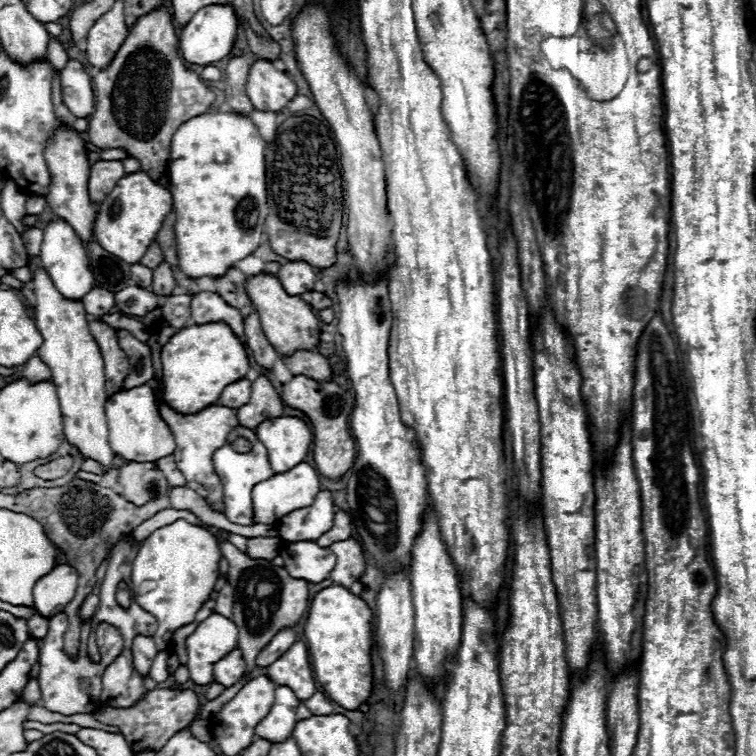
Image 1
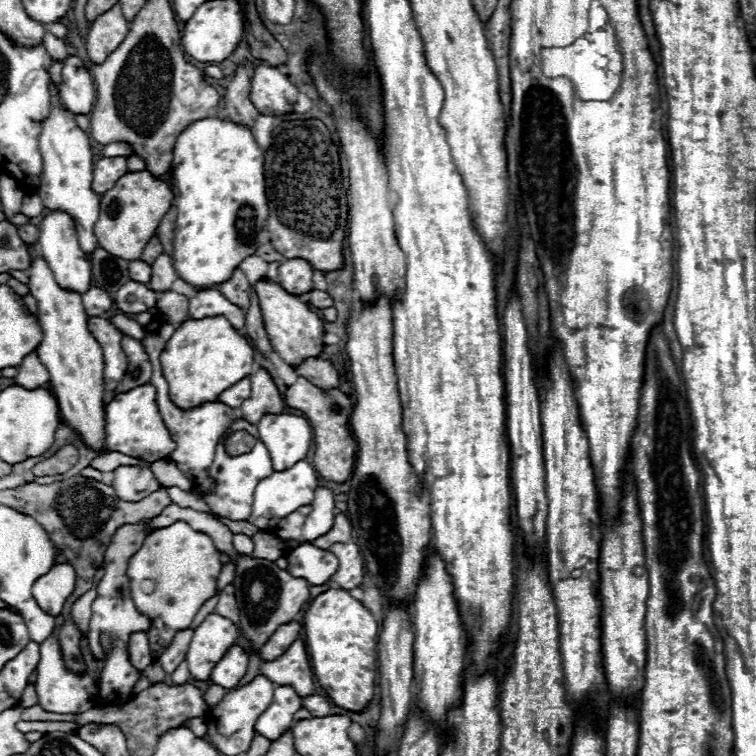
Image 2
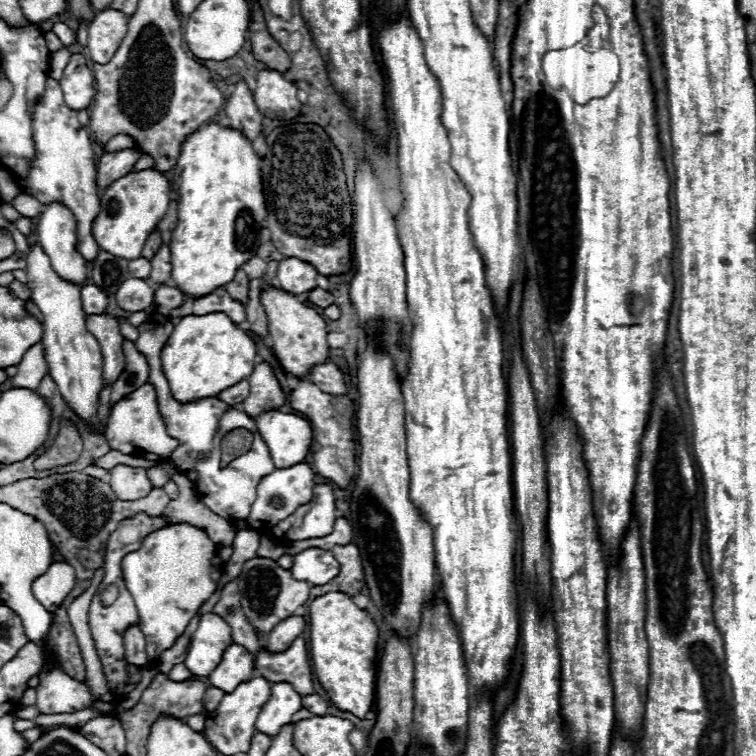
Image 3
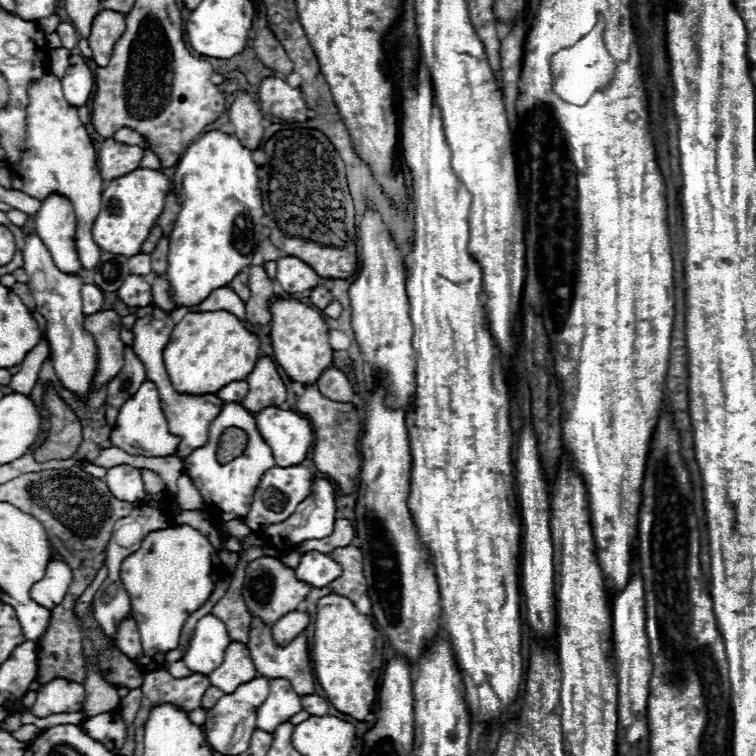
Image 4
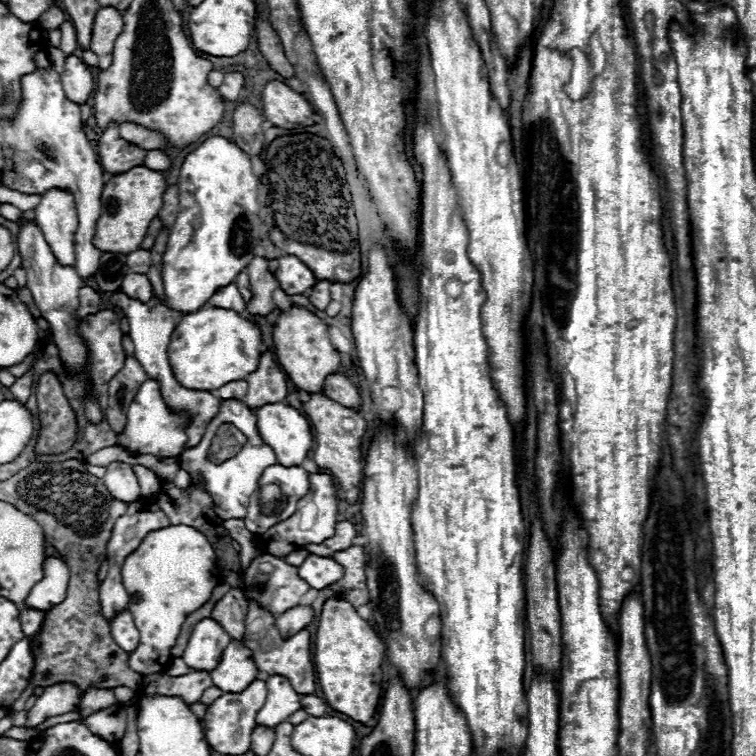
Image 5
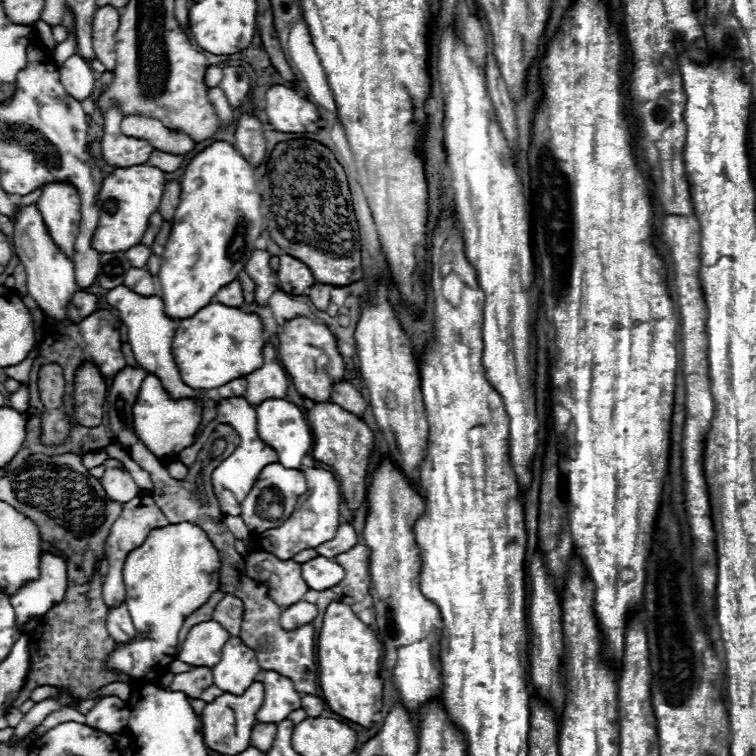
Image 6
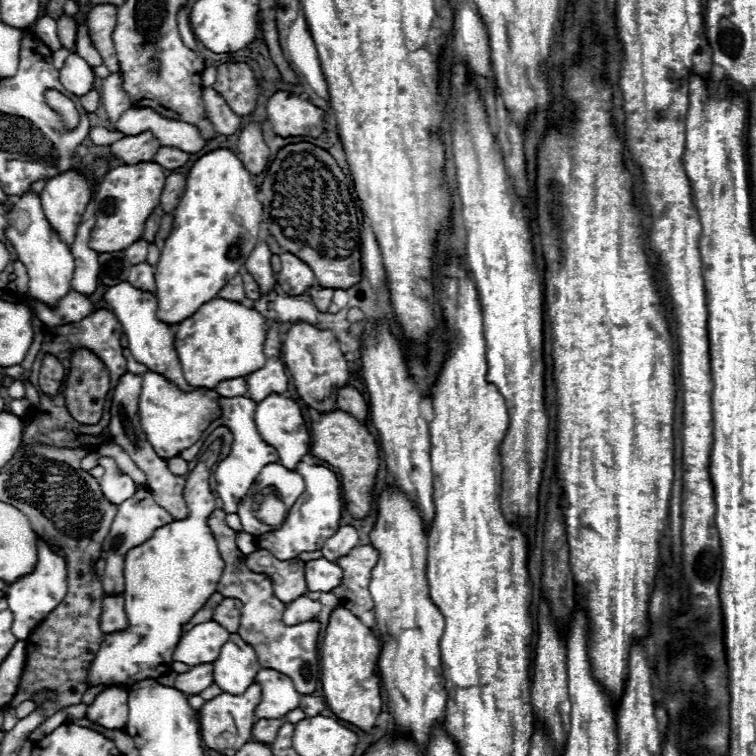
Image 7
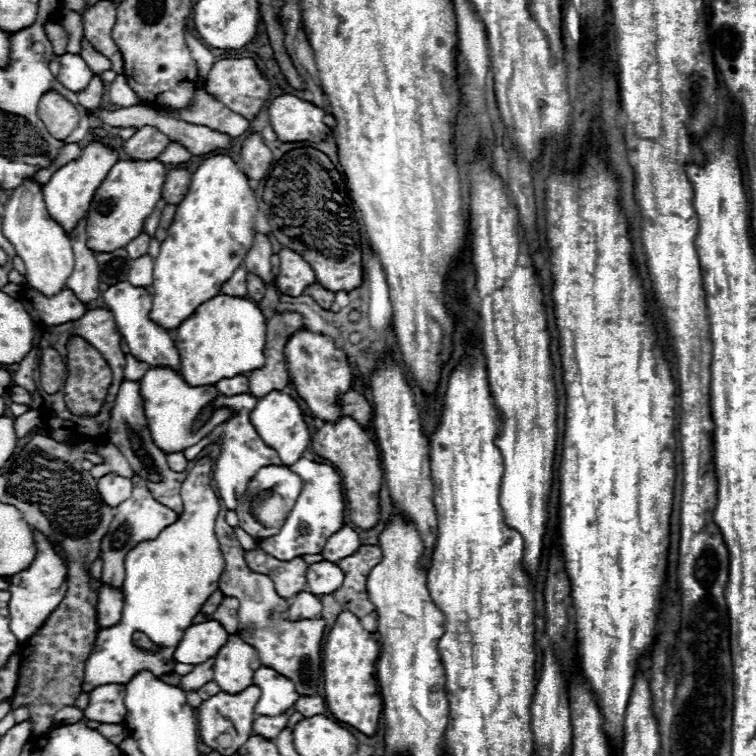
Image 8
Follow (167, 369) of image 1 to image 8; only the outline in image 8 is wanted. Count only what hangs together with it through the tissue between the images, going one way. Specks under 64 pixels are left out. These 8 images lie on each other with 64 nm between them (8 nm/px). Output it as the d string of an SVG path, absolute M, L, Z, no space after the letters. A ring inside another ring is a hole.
M216 294L214 298L206 300L196 308L192 316L188 316L178 328L176 328L176 348L180 354L180 366L182 376L190 386L212 386L218 382L218 378L232 378L234 374L252 372L264 366L264 346L266 346L266 318L262 310L248 302L246 298L234 298Z

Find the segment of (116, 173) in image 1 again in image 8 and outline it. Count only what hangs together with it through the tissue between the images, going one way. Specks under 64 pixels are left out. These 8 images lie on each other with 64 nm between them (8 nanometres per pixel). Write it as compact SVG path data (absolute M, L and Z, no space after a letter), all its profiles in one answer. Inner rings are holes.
M144 126L142 132L136 132L132 138L122 142L122 152L130 160L154 160L158 158L170 140L152 126Z

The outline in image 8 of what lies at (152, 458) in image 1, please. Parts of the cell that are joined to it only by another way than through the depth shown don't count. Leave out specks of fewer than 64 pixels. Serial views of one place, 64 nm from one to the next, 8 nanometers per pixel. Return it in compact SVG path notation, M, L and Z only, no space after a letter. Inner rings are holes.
M150 368L140 380L140 396L142 396L146 422L150 426L150 436L154 438L154 444L160 450L166 450L166 454L174 454L190 448L194 442L202 440L208 432L212 432L214 426L218 426L220 422L232 416L230 410L216 408L212 416L206 420L206 424L194 430L198 414L202 412L204 406L212 404L218 398L218 390L214 386L190 386L184 382L182 376L178 376L170 368Z

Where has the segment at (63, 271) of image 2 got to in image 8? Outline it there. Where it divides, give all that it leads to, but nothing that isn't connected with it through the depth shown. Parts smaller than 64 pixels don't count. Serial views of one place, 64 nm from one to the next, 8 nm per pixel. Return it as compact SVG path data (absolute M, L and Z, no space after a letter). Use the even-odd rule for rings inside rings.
M94 140L88 146L84 146L84 152L78 160L72 160L66 166L58 168L52 174L50 182L42 186L42 194L44 194L44 202L46 202L46 210L48 210L50 218L54 218L66 230L68 236L78 226L78 222L84 218L84 214L88 212L88 206L92 202L96 188L102 184L102 180L106 178L110 168L116 164L116 160L118 160L116 150L106 148L102 142Z

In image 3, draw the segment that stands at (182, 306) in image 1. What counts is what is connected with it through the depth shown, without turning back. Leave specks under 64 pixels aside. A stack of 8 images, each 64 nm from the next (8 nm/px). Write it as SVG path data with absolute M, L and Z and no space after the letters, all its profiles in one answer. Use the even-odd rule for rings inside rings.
M156 286L154 292L154 308L168 318L182 318L182 306L186 298L180 290L172 286Z

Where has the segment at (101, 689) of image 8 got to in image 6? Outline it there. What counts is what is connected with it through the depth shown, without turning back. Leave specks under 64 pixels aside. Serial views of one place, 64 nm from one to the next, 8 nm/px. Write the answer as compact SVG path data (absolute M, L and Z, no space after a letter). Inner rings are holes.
M106 696L86 714L86 724L94 730L112 736L122 734L126 730L128 718L130 718L128 704L116 696Z

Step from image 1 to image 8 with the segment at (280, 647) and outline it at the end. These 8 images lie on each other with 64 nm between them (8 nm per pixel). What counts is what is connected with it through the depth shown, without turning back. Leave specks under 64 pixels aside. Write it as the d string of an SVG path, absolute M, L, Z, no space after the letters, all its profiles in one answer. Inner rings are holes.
M300 592L292 598L290 608L286 612L288 620L302 620L302 618L316 618L322 612L320 600L310 592Z

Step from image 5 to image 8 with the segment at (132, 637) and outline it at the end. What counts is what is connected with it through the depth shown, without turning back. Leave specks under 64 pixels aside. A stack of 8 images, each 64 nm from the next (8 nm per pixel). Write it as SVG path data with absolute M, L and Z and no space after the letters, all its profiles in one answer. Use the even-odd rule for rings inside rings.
M100 586L100 596L98 596L98 626L100 628L110 628L116 626L122 618L122 608L124 608L124 598L120 590L114 590L110 586Z

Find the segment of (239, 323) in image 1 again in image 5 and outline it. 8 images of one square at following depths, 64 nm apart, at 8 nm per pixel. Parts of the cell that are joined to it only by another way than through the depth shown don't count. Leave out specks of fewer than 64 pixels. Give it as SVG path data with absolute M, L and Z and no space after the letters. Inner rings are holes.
M234 284L222 286L214 292L214 296L206 302L206 306L218 306L218 308L226 308L226 310L234 310L238 314L246 312L246 302L242 300L238 288Z

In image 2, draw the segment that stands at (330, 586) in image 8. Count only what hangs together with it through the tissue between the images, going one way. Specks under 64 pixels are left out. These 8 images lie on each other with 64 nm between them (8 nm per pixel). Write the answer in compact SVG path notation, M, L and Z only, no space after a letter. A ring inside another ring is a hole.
M302 542L294 550L286 554L288 572L294 578L304 578L310 584L324 584L338 568L338 560L332 552L312 546L310 542Z

